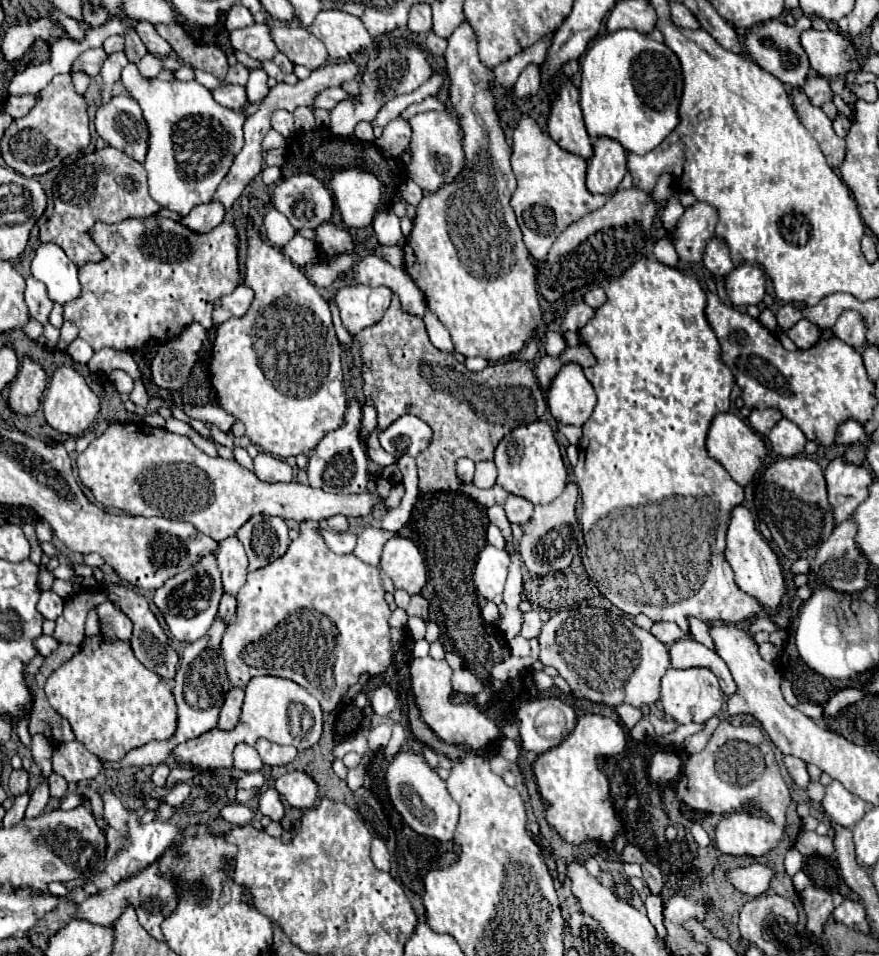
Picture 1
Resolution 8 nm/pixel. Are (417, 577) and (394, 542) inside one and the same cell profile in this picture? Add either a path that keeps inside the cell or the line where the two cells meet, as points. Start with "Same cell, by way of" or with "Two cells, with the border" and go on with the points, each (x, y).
Same cell, by way of (411, 556)

